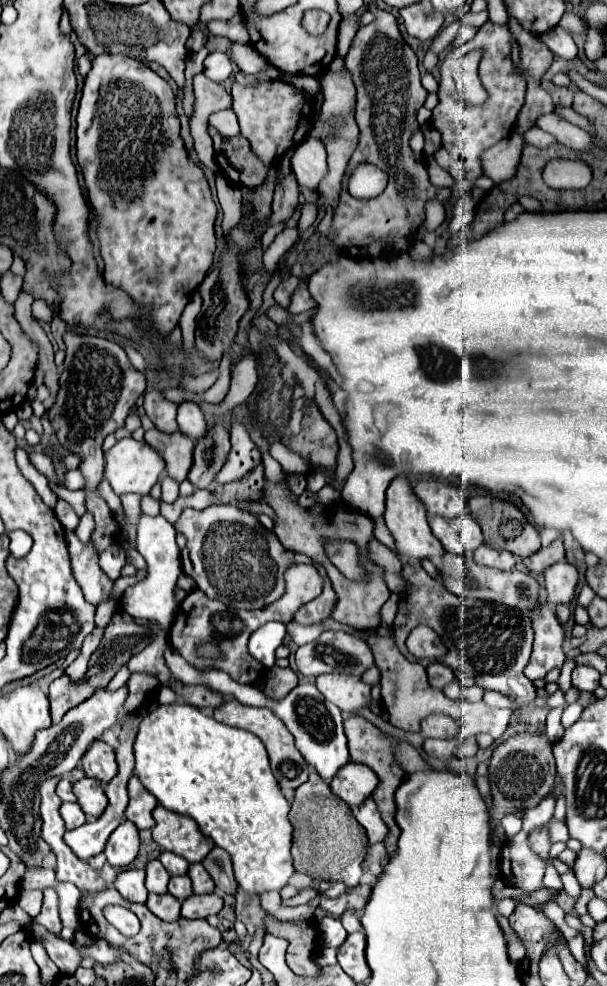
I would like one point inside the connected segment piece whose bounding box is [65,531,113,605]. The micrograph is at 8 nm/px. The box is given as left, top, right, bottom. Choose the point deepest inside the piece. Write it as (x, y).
(95, 585)

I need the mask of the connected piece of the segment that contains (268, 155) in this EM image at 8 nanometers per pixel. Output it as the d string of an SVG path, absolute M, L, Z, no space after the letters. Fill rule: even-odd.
M233 81L231 87L233 95L233 111L241 125L241 135L251 143L253 153L265 163L267 175L275 167L277 159L285 153L285 149L295 145L295 135L299 131L301 119L313 119L309 115L311 107L309 101L305 101L299 93L293 93L291 85L285 85L283 81L261 81L257 85L241 85Z

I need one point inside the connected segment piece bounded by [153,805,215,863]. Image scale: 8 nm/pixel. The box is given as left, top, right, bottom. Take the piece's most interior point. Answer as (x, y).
(174, 832)

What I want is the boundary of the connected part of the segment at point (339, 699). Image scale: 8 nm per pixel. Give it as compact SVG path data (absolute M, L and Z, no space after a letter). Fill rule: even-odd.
M329 673L317 677L317 689L323 697L335 703L345 715L353 713L359 707L369 705L371 687L361 679L345 673Z

